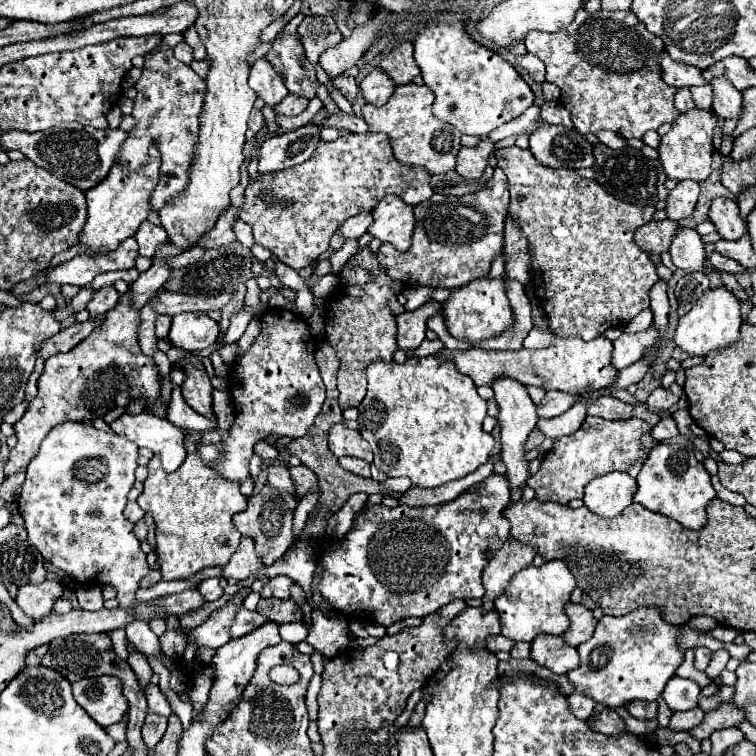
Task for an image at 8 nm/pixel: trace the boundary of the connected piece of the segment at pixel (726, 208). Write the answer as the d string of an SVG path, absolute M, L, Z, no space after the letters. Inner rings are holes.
M716 198L710 206L710 220L718 228L718 234L726 240L740 240L748 232L740 218L738 204L732 198Z

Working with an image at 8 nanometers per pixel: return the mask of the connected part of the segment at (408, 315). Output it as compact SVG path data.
M430 300L426 304L422 304L418 310L414 312L402 312L400 316L396 316L398 322L398 346L408 352L420 346L420 342L424 340L424 332L426 332L426 322L438 314L442 308L442 304L438 304L436 300Z

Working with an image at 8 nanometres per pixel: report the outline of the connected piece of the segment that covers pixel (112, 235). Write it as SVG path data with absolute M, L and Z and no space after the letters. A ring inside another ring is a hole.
M150 146L148 150L150 162L142 166L142 170L122 170L122 166L114 164L110 174L90 192L86 192L88 202L88 222L80 234L80 244L88 246L86 254L94 256L98 252L110 252L120 246L122 240L136 234L142 220L148 218L152 206L150 206L150 194L154 192L154 186L158 184L160 174L160 152L156 146Z

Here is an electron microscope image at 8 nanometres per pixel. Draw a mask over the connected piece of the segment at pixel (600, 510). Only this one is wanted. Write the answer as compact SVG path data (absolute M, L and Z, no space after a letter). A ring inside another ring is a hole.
M610 472L586 486L584 506L602 518L614 518L632 504L634 494L636 480L628 472Z

